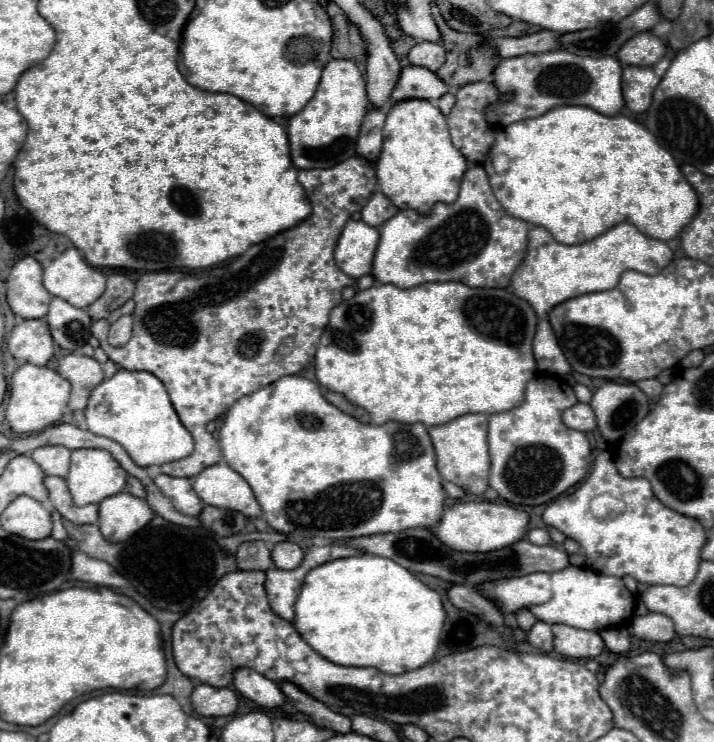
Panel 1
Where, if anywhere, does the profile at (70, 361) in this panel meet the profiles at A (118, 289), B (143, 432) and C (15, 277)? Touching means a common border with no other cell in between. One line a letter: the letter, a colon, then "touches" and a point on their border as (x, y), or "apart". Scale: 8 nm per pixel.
A: apart
B: touches (91, 392)
C: apart

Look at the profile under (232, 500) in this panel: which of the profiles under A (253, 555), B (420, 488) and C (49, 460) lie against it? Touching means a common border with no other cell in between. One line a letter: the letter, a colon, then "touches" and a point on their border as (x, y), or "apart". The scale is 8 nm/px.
A: apart
B: touches (249, 487)
C: apart

